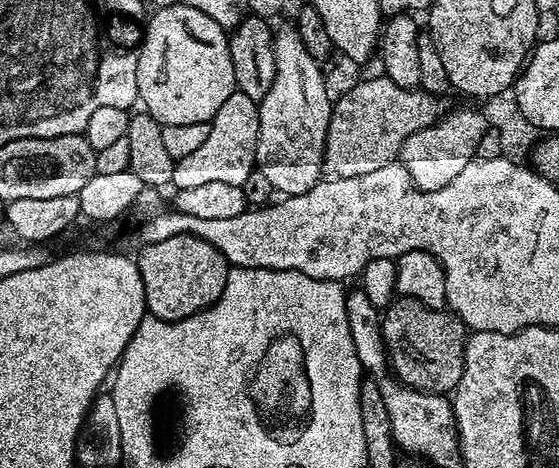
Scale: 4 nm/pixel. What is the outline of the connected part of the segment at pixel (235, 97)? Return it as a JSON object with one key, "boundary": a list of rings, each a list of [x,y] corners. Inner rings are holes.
{"boundary":[[[239,90],[232,92],[210,121],[210,134],[206,134],[206,142],[202,142],[194,154],[186,154],[186,158],[173,163],[171,187],[191,190],[193,186],[203,186],[209,182],[226,182],[230,186],[247,185],[250,174],[256,168],[259,121],[260,106],[257,100]]]}

